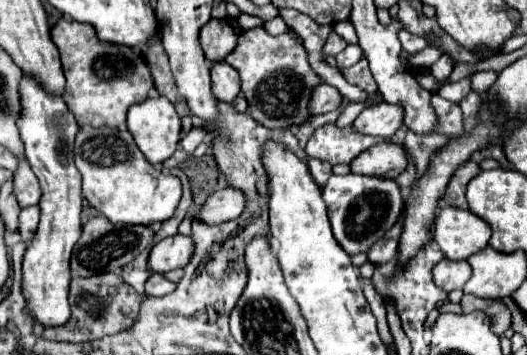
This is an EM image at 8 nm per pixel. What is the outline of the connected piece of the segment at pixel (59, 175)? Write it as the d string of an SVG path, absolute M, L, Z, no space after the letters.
M27 77L21 81L21 101L23 113L19 119L19 131L25 143L25 155L29 159L29 165L37 175L43 191L43 197L39 201L41 221L23 257L21 289L25 297L25 313L43 327L59 327L71 319L69 259L75 243L81 237L83 193L81 177L73 163L73 143L79 125L61 99L47 95L35 81Z

